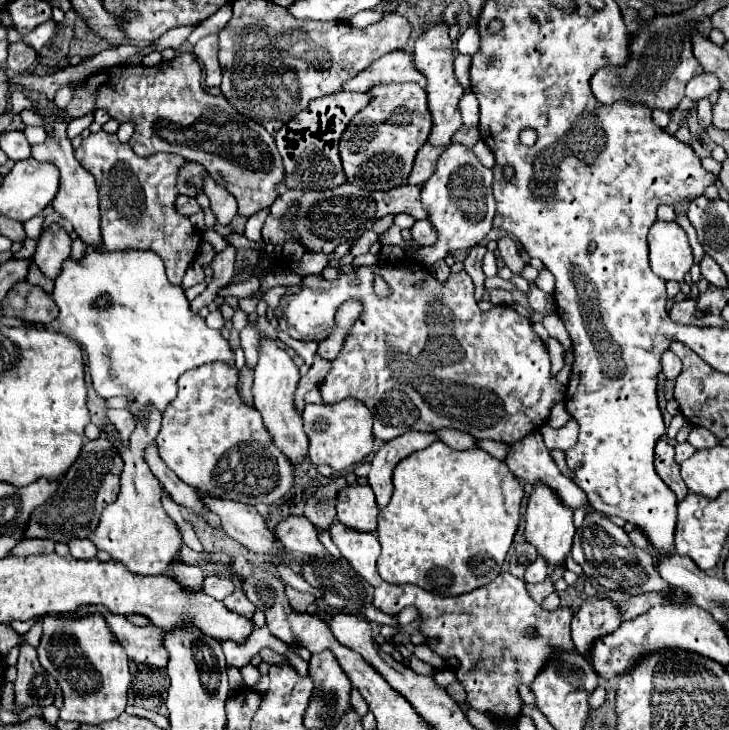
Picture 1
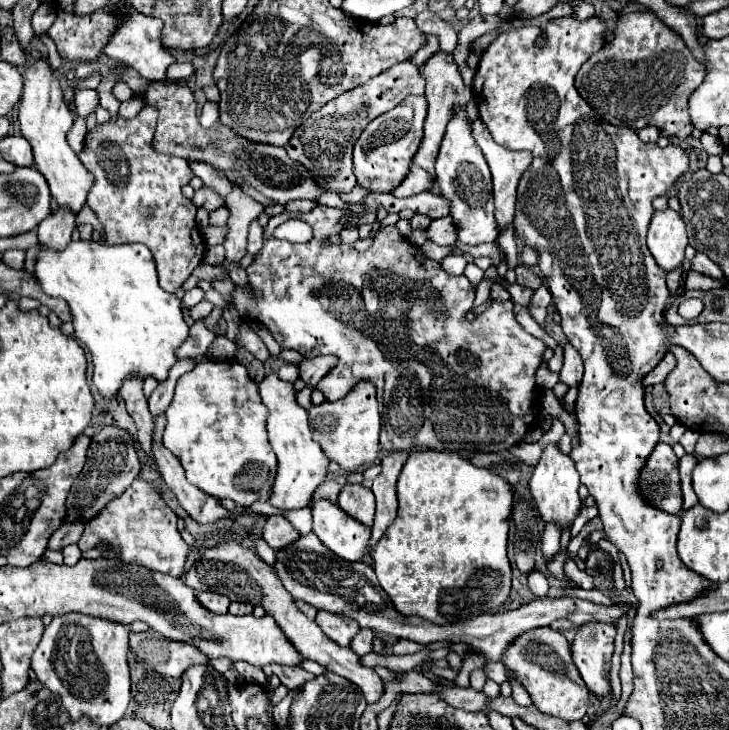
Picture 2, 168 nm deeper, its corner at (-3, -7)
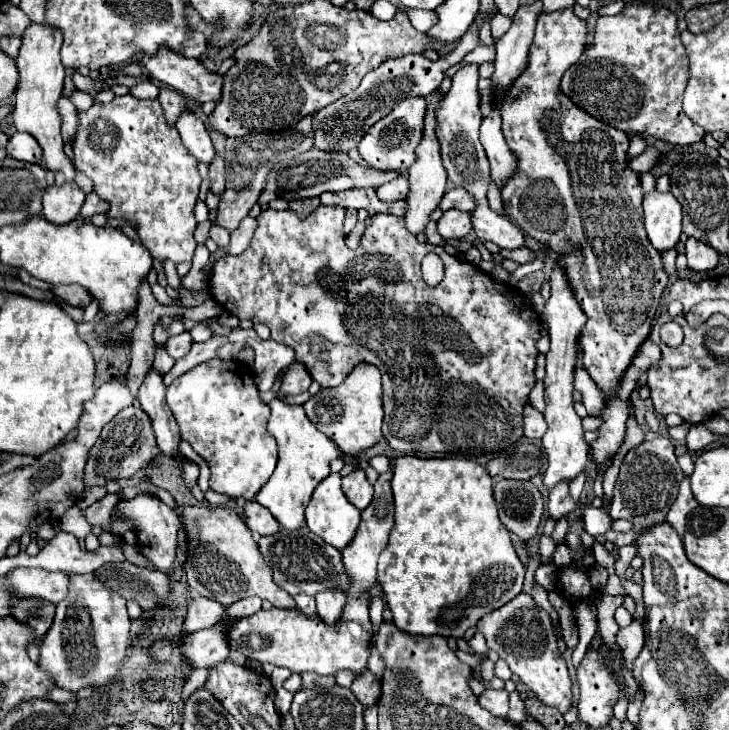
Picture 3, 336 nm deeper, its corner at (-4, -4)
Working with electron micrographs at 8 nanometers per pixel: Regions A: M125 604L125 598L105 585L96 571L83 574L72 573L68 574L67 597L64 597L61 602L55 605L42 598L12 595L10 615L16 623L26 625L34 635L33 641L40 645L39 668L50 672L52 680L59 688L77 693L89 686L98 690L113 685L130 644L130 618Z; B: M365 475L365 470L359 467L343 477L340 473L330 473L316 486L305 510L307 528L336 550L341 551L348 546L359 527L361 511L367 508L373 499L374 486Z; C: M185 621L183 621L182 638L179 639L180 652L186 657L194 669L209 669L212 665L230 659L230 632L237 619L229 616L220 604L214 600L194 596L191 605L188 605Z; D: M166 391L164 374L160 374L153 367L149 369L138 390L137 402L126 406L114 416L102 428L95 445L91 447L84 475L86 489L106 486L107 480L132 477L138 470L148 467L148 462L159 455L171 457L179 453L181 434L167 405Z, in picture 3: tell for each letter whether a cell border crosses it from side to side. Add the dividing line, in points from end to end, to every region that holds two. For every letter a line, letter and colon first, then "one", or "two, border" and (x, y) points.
A: two, border (56, 605), (52, 625), (40, 643)
B: two, border (342, 477), (341, 489), (344, 495), (360, 511)
C: two, border (226, 613), (213, 625), (194, 631), (191, 634), (186, 634), (183, 637)
D: two, border (136, 402), (150, 418), (155, 441), (162, 454)

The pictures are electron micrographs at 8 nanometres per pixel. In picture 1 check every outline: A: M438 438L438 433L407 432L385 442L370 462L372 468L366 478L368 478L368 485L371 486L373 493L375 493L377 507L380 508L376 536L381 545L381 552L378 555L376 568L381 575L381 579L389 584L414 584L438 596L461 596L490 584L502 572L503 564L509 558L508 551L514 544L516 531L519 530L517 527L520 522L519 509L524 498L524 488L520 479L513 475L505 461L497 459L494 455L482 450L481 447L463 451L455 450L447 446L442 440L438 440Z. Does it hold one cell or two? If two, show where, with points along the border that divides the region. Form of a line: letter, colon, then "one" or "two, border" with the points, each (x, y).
A: two, border (437, 440), (413, 451), (393, 469), (393, 491), (386, 506), (380, 509)

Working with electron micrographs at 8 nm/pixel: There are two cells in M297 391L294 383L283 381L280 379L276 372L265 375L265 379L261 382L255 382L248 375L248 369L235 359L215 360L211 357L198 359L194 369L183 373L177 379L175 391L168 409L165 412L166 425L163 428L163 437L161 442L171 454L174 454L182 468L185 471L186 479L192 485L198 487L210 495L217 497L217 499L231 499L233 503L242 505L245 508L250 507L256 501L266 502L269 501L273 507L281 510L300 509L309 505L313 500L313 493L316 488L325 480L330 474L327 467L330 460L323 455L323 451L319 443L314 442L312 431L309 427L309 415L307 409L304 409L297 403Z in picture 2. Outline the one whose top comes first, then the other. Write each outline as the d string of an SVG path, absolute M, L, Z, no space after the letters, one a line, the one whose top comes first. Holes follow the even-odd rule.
M198 359L194 369L177 379L175 391L165 412L166 425L161 442L174 454L185 471L186 479L217 499L231 499L233 503L250 507L256 501L266 502L271 497L278 470L277 457L267 436L268 408L258 392L259 382L248 375L248 369L235 359Z
M273 372L259 382L258 392L269 411L267 436L278 462L269 503L279 510L304 508L312 502L316 488L330 475L327 471L330 460L323 455L319 443L314 442L307 409L297 403L294 383L283 381Z

